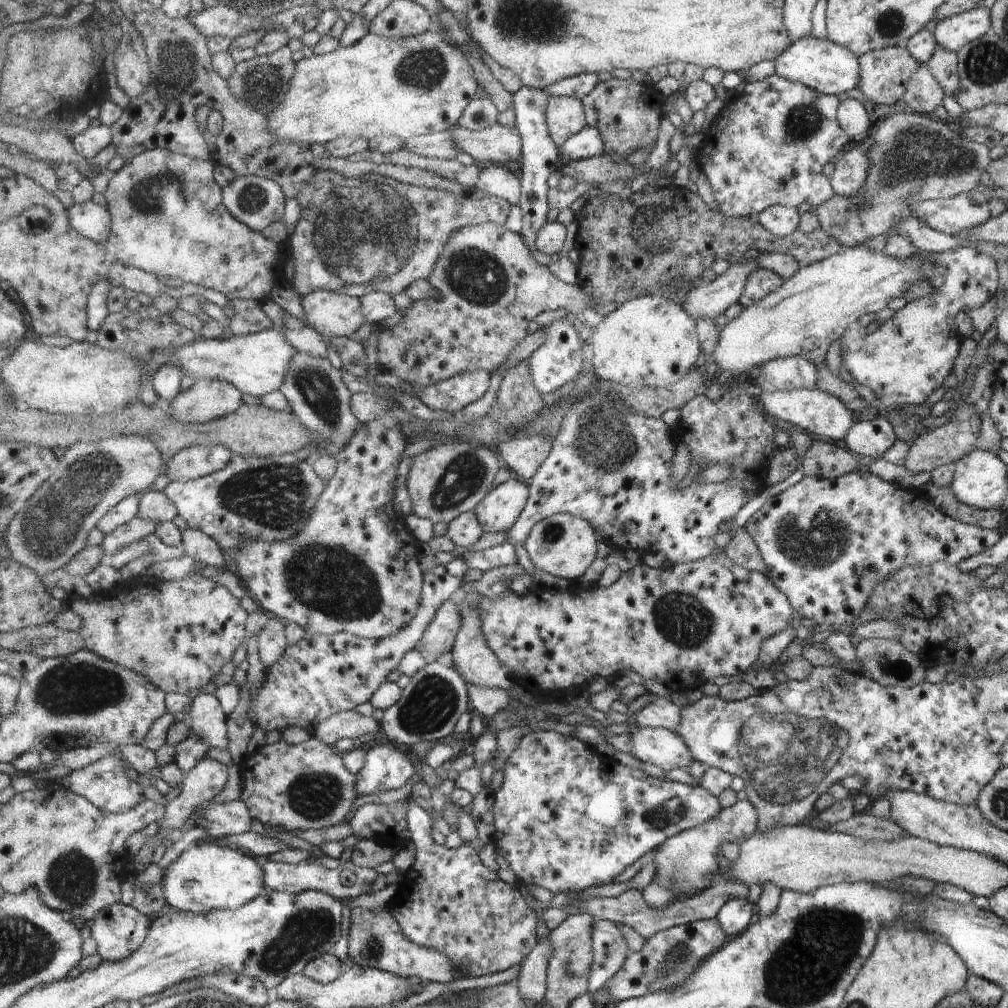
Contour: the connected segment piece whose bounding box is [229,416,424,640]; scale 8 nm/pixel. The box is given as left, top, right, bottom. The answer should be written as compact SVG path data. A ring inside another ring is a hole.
M391 416L377 418L359 428L351 444L333 452L337 472L327 481L325 492L301 532L285 542L251 542L237 554L237 563L235 558L229 558L260 608L302 626L309 634L329 636L346 632L375 640L401 634L401 630L415 620L424 585L420 561L422 542L396 511L393 486L408 444L400 425L399 420Z

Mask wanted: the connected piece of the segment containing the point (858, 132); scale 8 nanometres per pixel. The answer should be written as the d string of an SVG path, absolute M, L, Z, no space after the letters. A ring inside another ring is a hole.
M851 98L841 100L836 109L836 122L851 142L865 139L873 127L862 104Z

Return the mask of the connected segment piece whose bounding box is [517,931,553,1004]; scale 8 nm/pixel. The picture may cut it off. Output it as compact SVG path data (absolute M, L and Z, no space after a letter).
M550 931L549 938L540 940L533 952L520 964L517 986L525 1000L533 1004L541 1004L546 998L551 956L553 956L553 942Z

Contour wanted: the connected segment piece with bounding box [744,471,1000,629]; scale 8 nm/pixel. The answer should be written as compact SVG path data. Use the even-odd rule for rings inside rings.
M853 471L839 477L831 479L803 477L798 483L785 488L782 492L767 500L757 509L751 517L745 522L745 532L749 538L753 540L753 544L757 547L759 558L767 568L768 581L779 591L785 595L788 603L791 605L792 611L799 616L802 622L809 627L820 624L829 624L836 629L844 629L851 625L851 621L855 620L864 604L867 602L867 596L871 596L873 588L889 574L897 572L899 568L915 568L915 566L933 564L933 562L945 562L945 564L957 565L961 561L968 559L970 556L981 554L986 548L993 546L999 539L1000 534L991 529L982 529L967 523L960 523L953 520L949 516L944 515L938 508L931 504L929 498L923 496L918 490L901 489L899 485L893 482L887 482L869 471L860 472Z

